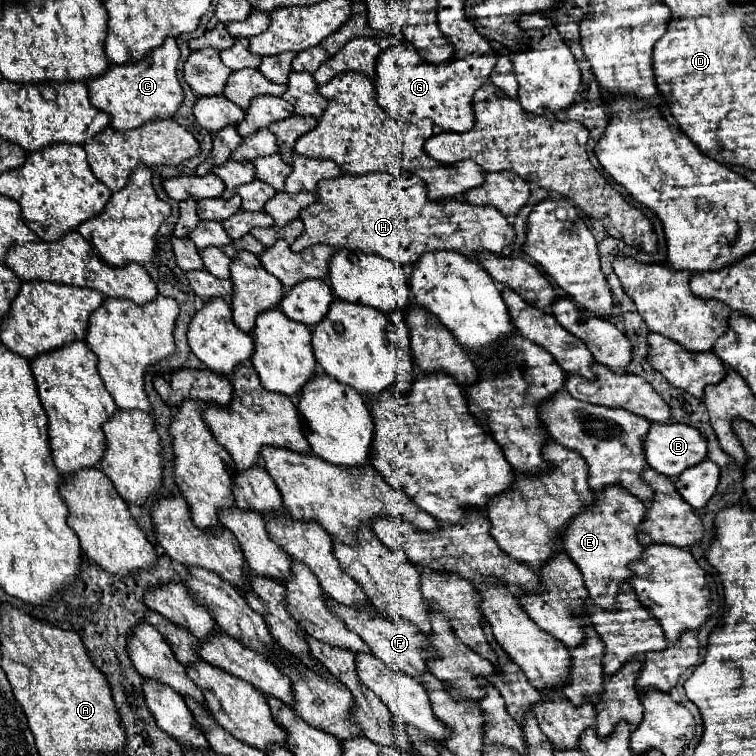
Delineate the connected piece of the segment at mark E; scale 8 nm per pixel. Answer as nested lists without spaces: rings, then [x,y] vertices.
[[[607,485],[601,493],[595,493],[595,505],[577,513],[569,525],[565,525],[565,533],[561,533],[563,549],[579,567],[585,589],[589,591],[589,599],[605,609],[615,607],[615,597],[619,593],[619,585],[631,579],[629,565],[639,559],[643,547],[637,541],[637,527],[645,517],[645,503],[633,497],[629,491],[619,485]]]

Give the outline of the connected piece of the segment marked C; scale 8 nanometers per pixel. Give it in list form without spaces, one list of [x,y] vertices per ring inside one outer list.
[[[167,37],[161,49],[151,49],[141,61],[133,65],[109,65],[101,77],[87,81],[89,101],[111,117],[111,127],[117,131],[141,127],[143,123],[157,117],[169,119],[183,103],[183,89],[177,79],[177,61],[179,47],[173,37]]]

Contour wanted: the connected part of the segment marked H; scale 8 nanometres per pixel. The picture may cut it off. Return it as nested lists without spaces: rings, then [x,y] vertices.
[[[343,173],[335,179],[319,181],[317,201],[299,213],[305,229],[293,241],[291,249],[299,253],[311,245],[327,243],[335,249],[377,253],[397,265],[415,265],[415,261],[427,251],[451,249],[473,257],[479,251],[501,253],[505,245],[513,243],[513,227],[495,207],[477,207],[467,201],[447,199],[445,203],[443,201],[442,211],[436,206],[431,206],[428,211],[428,203],[436,201],[428,201],[423,183],[411,185],[411,181],[417,181],[417,175],[395,179],[389,173]]]

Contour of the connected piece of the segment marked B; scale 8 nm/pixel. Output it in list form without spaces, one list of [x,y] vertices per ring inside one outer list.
[[[653,423],[649,427],[649,433],[643,439],[643,453],[645,453],[645,461],[649,467],[653,467],[657,473],[663,473],[663,475],[675,479],[677,473],[681,473],[683,469],[707,459],[707,441],[691,425]]]

